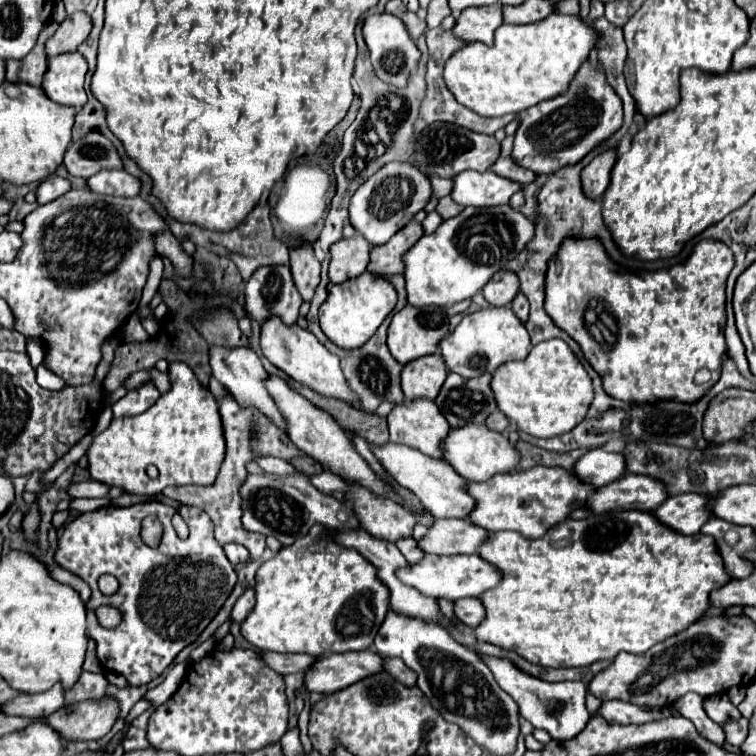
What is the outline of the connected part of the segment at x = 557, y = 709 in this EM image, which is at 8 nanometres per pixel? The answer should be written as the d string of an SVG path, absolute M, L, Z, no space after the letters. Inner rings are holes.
M479 655L479 659L491 669L495 675L495 681L503 691L507 691L513 701L519 705L519 713L535 727L535 729L545 729L549 735L557 741L573 739L581 729L585 729L587 721L591 719L587 707L585 707L585 683L581 681L561 681L561 683L549 683L541 681L539 677L533 677L519 669L513 661L505 657L489 657L489 655Z

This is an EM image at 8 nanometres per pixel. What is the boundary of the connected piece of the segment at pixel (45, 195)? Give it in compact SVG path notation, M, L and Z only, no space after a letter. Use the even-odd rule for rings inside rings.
M51 175L47 177L39 187L37 187L37 203L39 205L45 205L61 195L65 195L67 191L71 189L71 181L67 177L57 177L57 175Z

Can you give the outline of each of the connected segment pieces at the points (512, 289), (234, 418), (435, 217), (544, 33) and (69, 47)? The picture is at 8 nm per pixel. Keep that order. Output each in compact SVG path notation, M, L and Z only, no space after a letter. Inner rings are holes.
M507 269L497 271L483 287L485 299L497 307L509 305L513 301L513 297L517 295L517 291L519 291L519 277Z
M227 393L219 399L219 413L221 413L221 421L223 421L225 441L227 441L227 453L225 453L225 461L221 465L221 471L219 471L215 483L205 485L205 487L173 485L173 487L167 487L163 491L163 495L177 499L183 505L195 505L195 507L205 509L215 523L215 539L219 541L219 545L241 543L249 549L251 559L259 559L265 551L265 535L249 533L241 525L241 493L239 493L239 489L241 489L241 481L245 481L245 477L249 475L245 465L249 461L255 461L257 457L279 457L285 461L293 461L295 457L305 457L305 453L301 453L293 445L293 441L289 441L287 433L281 433L281 429L277 429L277 425L273 425L273 421L269 421L269 417L265 417L263 413L257 413L257 409L241 409L241 405L237 405L237 401L233 401L231 393Z
M437 211L427 213L425 221L421 223L421 225L423 225L423 231L425 231L425 233L433 233L433 231L435 231L435 229L441 225L441 221L443 221L443 219L441 219L441 215L439 215Z
M551 13L539 23L501 25L493 45L469 43L453 53L445 63L445 83L461 105L483 117L521 113L565 93L573 73L589 59L597 41L601 41L601 33L577 15Z
M73 13L73 15L65 17L65 21L55 31L55 35L45 45L47 57L73 53L87 39L89 31L91 31L91 17L89 15Z

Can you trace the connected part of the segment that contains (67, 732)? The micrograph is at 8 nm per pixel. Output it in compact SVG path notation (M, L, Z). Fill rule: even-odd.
M111 695L101 699L77 701L49 715L47 723L61 733L63 739L101 739L119 719L119 701Z

